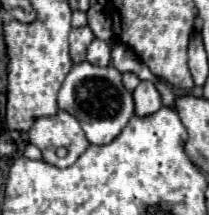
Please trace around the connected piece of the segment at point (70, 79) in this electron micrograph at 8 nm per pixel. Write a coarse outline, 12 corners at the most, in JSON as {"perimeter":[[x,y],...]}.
{"perimeter":[[76,63],[58,107],[92,145],[108,145],[134,117],[110,65]]}

